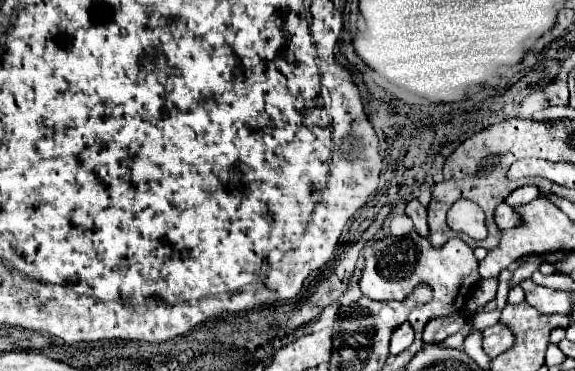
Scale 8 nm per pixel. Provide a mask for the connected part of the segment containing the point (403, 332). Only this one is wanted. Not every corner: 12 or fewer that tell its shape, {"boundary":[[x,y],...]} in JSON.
{"boundary":[[408,321],[392,333],[389,347],[392,355],[412,345],[414,329]]}

